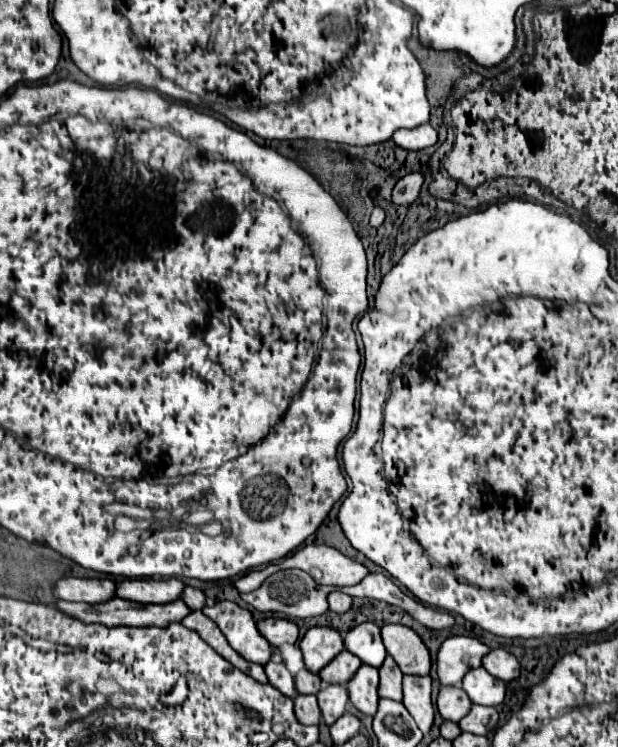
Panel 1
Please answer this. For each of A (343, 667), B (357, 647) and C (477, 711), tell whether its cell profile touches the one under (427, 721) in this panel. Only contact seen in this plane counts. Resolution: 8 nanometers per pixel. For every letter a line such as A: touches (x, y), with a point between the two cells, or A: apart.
A: apart
B: apart
C: apart

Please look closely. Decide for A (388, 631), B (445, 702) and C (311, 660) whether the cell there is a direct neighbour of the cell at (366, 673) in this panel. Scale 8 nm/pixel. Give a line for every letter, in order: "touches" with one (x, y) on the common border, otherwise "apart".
A: apart
B: apart
C: apart

